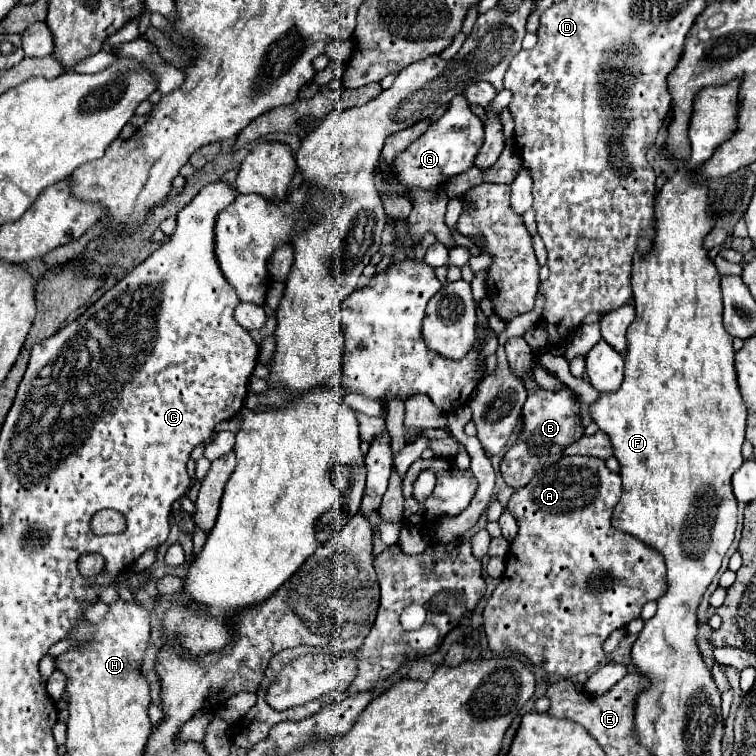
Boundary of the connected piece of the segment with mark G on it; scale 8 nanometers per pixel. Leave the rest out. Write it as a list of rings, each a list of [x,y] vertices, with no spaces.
[[[457,95],[457,99],[449,103],[443,117],[433,121],[429,129],[417,141],[413,141],[413,145],[405,149],[403,155],[397,157],[395,173],[407,189],[443,187],[449,177],[473,167],[481,145],[483,145],[483,121],[471,111],[469,101],[463,95]]]

